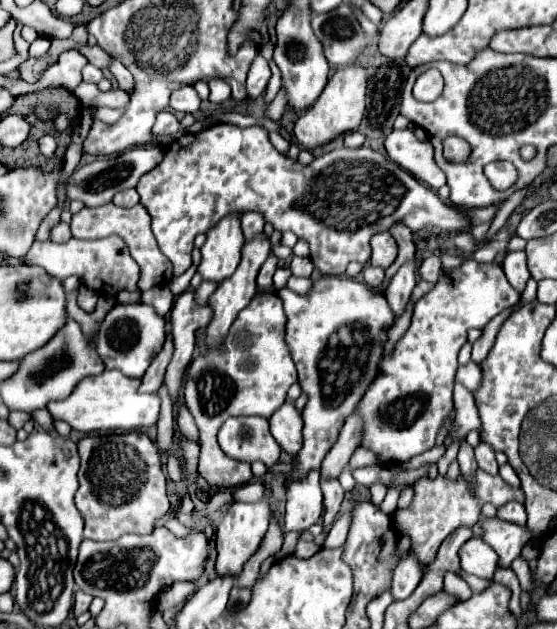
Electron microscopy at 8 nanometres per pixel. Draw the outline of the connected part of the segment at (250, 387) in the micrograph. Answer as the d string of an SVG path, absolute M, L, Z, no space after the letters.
M258 294L238 314L234 326L220 346L214 346L194 358L184 374L184 402L194 416L200 436L200 476L214 486L244 486L250 482L250 464L226 458L216 442L220 426L228 416L264 416L270 418L286 400L288 388L296 382L296 368L284 342L286 314L276 294Z

